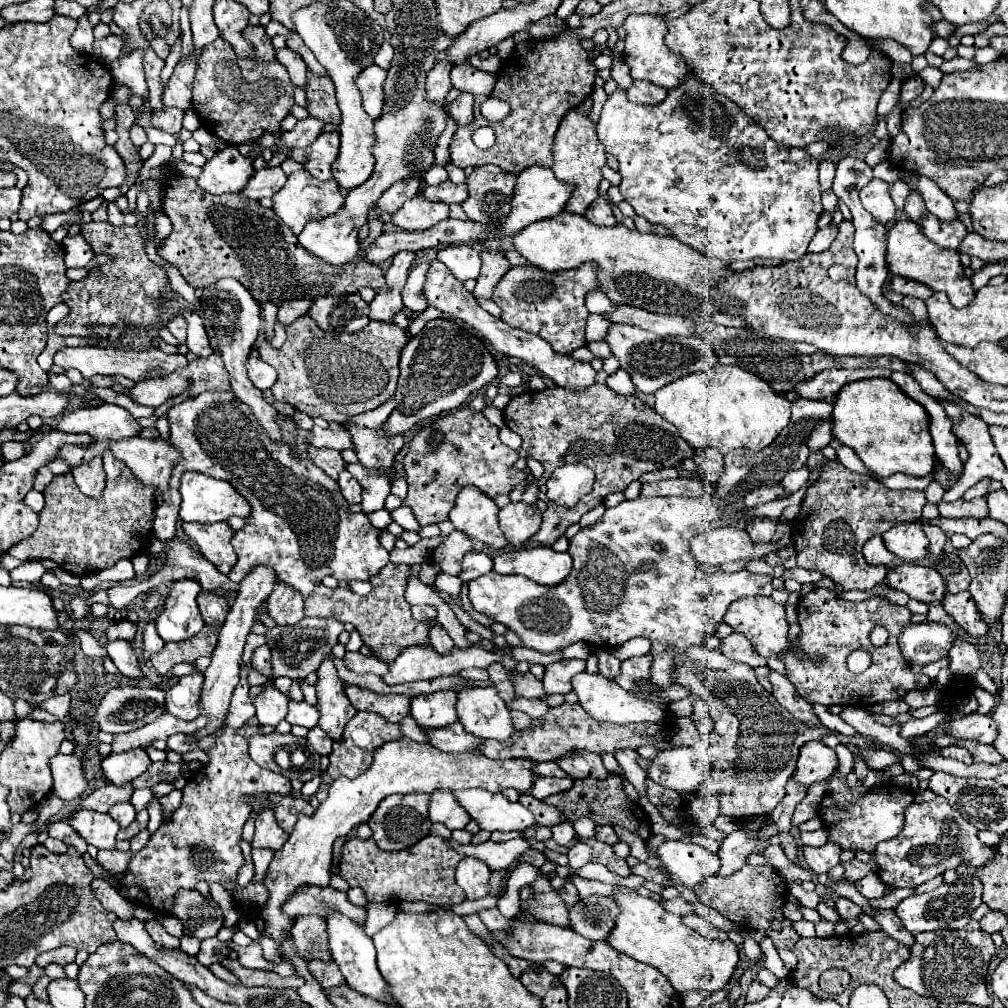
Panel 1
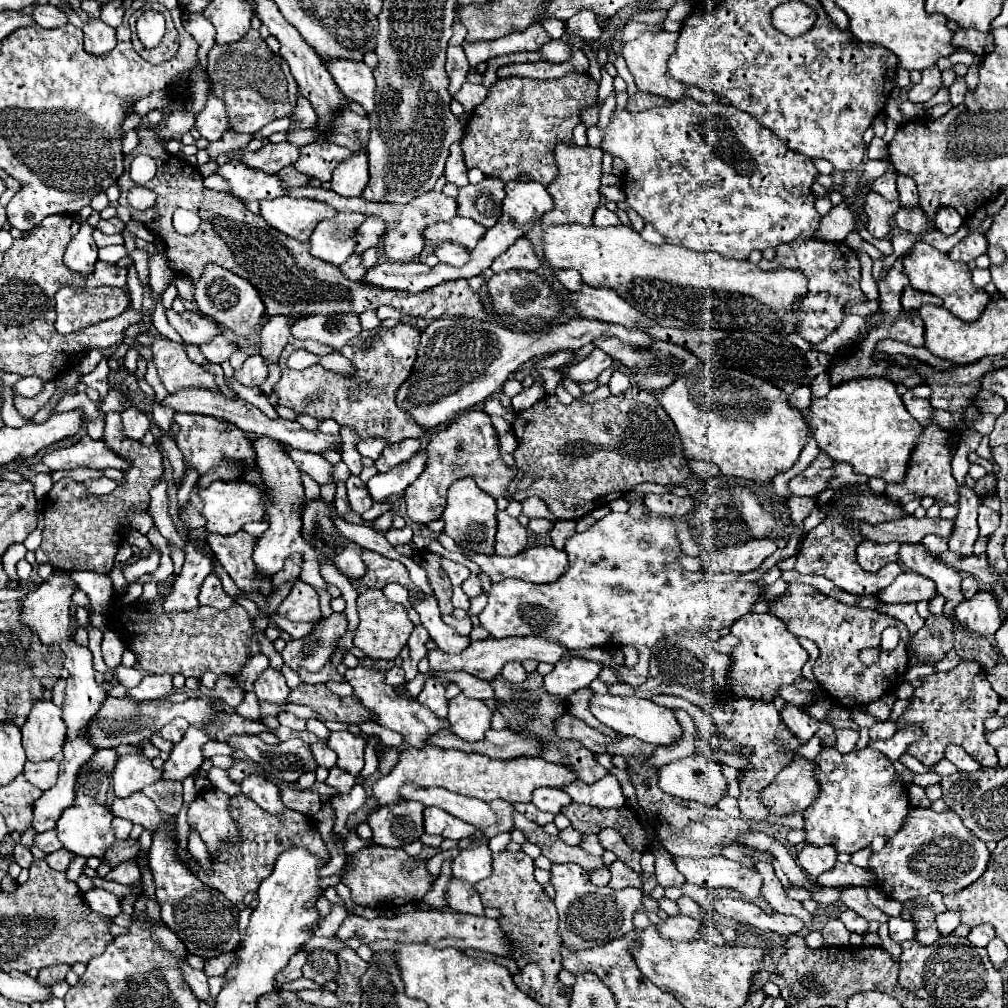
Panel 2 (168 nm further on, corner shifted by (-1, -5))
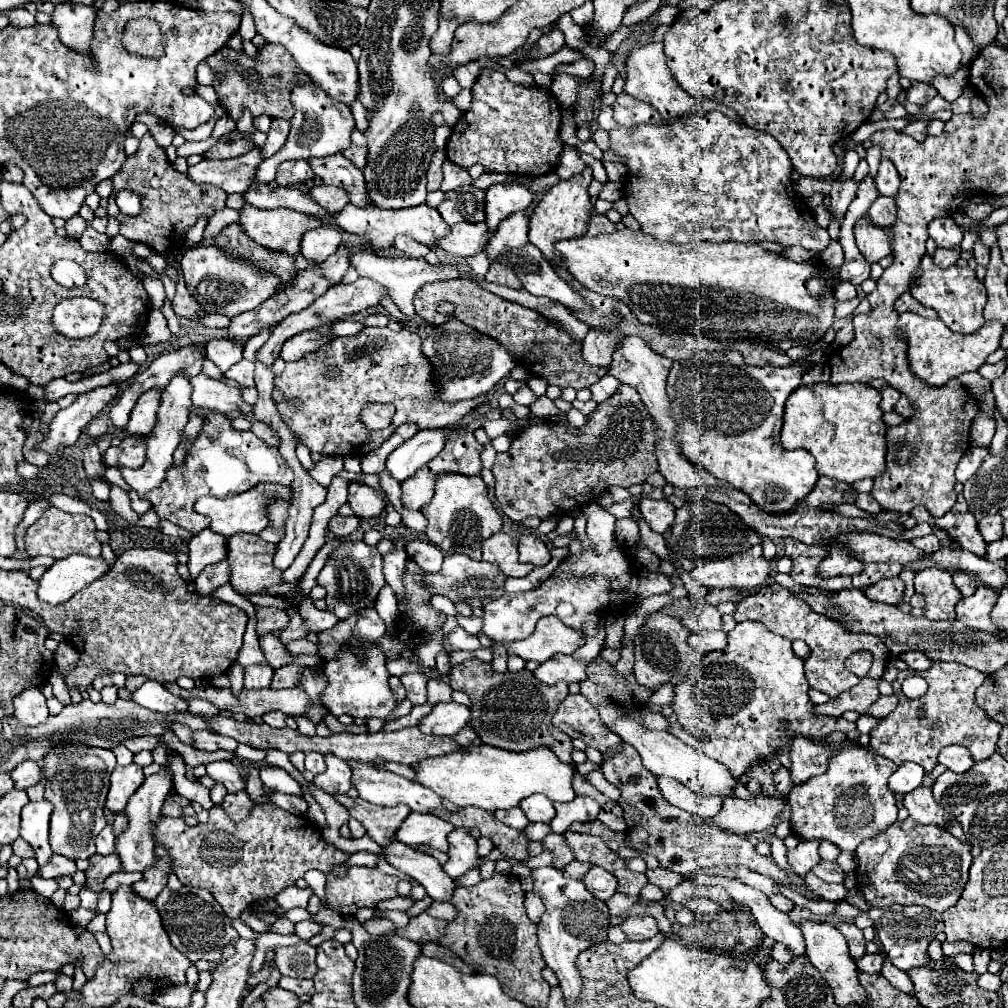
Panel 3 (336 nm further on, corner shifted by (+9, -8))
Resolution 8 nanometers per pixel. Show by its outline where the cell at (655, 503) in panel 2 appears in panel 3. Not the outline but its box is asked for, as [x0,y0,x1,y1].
[640,498,676,534]

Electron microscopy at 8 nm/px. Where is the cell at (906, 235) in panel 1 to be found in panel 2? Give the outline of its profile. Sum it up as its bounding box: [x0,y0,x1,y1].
[904,241,990,321]

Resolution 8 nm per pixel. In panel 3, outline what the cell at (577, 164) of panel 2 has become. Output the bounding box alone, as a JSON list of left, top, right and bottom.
[530,166,592,262]

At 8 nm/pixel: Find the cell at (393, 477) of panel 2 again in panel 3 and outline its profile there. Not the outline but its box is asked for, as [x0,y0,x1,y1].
[386,430,446,482]

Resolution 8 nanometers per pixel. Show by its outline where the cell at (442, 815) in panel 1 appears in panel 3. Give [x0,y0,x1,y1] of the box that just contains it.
[396,812,454,852]

